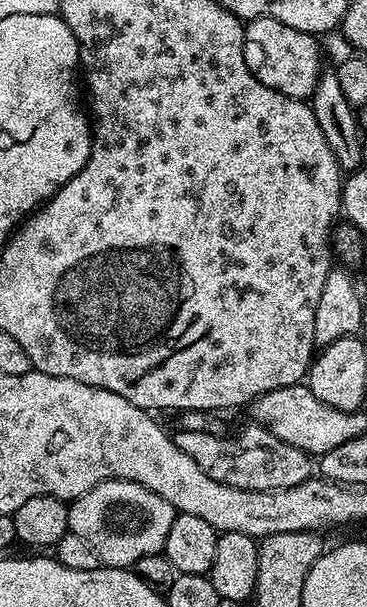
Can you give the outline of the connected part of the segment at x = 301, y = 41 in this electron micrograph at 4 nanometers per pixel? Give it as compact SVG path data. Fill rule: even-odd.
M254 18L245 22L247 68L263 84L267 84L267 88L275 88L275 92L283 92L292 98L312 99L323 69L317 42L314 35L299 32L274 18Z

